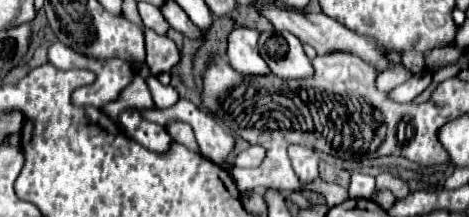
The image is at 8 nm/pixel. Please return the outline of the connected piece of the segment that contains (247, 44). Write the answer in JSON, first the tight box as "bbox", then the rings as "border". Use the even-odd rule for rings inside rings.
{"bbox":[228,26,270,74],"border":[[[236,26],[228,36],[228,62],[242,74],[270,74],[270,68],[258,54],[258,32]]]}

